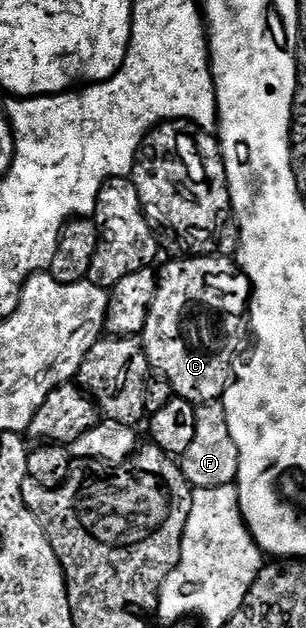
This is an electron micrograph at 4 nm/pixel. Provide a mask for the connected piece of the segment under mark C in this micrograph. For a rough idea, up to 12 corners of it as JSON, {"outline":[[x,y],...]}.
{"outline":[[230,255],[158,273],[141,333],[178,399],[222,401],[251,279]]}

